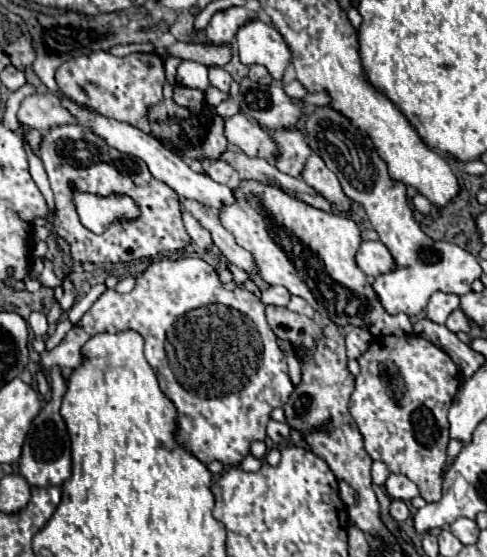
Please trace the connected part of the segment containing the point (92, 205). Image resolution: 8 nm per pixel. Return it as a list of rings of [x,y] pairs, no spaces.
[[[73,189],[73,203],[79,221],[93,233],[103,233],[113,221],[135,221],[139,207],[129,195],[95,195]]]

